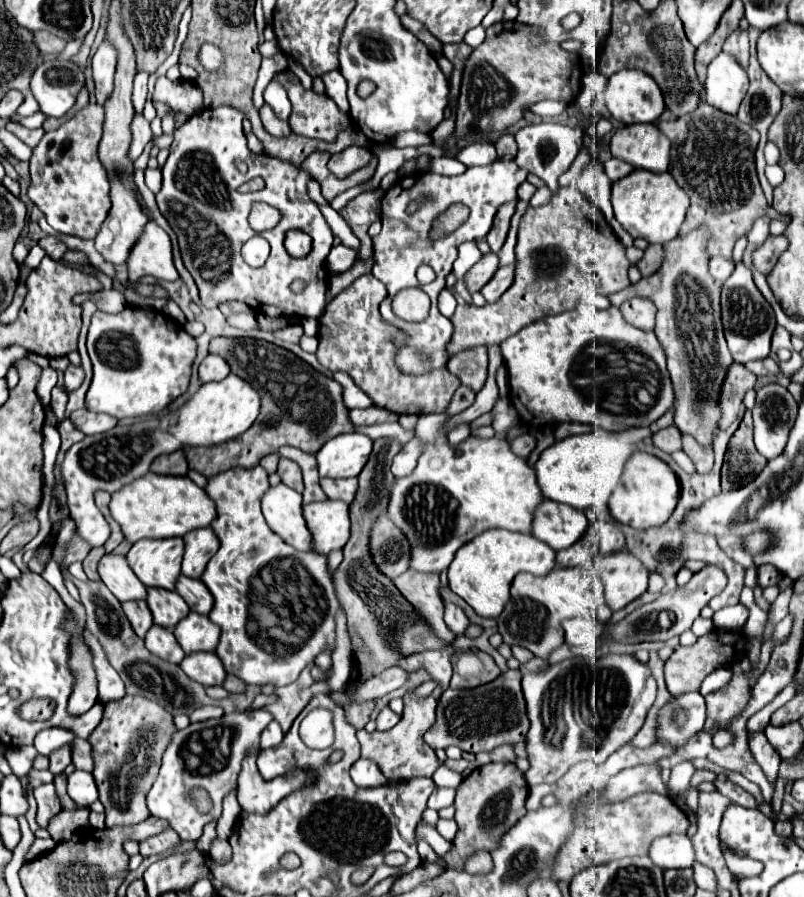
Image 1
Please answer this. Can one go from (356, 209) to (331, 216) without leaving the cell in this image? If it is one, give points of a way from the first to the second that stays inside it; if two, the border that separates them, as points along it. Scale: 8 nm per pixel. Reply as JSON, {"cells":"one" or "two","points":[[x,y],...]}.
{"cells":"two","points":[[338,211],[344,218],[344,221],[350,226],[350,229],[352,229],[352,233],[360,240],[360,250],[358,252]]}

